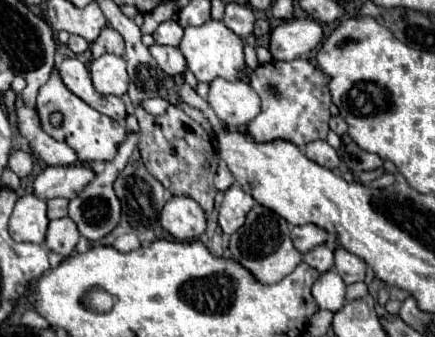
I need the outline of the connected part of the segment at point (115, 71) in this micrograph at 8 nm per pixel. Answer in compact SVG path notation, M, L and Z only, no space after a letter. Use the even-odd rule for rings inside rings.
M104 53L102 57L94 59L90 65L90 75L94 87L102 95L118 95L122 97L128 91L128 73L126 61L118 55Z

